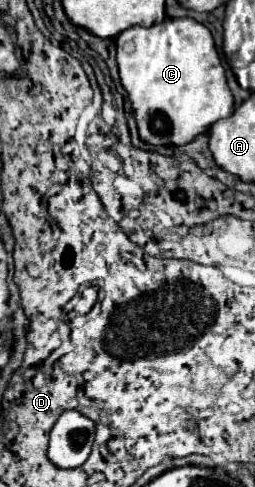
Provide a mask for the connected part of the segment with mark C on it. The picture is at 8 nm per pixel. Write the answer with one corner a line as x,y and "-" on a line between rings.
168,18
150,28
132,26
116,38
120,82
132,102
140,138
154,146
188,144
194,136
234,112
210,30
192,18

